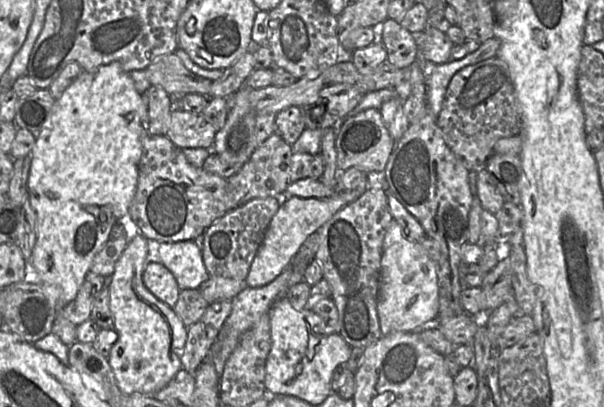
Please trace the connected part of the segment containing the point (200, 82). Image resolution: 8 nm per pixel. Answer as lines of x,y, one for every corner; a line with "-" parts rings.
174,53
159,57
146,71
150,83
161,86
172,98
181,98
191,93
210,94
212,81
187,70

